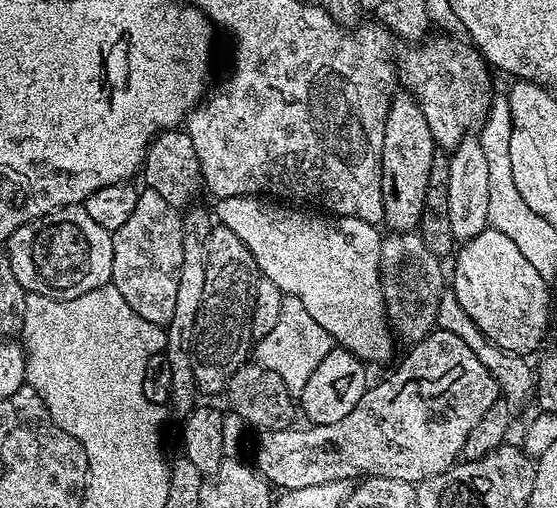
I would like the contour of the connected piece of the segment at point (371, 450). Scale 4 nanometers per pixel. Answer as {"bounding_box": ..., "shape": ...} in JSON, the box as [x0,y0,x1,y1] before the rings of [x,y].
{"bounding_box":[255,329,499,491],"shape":[[[433,329],[423,340],[408,347],[409,355],[386,376],[366,389],[365,395],[335,424],[306,425],[306,430],[267,430],[257,442],[255,469],[270,487],[278,491],[311,488],[315,484],[349,482],[358,476],[365,478],[390,478],[414,484],[447,472],[461,458],[463,440],[467,432],[483,420],[487,408],[499,401],[497,382],[483,368],[479,356],[459,340],[459,336],[446,330]]]}

